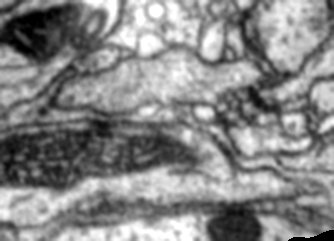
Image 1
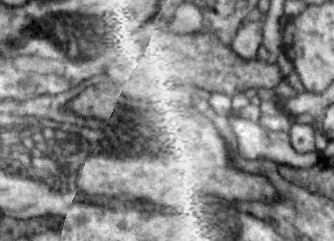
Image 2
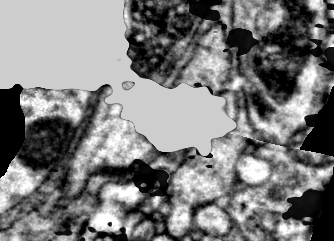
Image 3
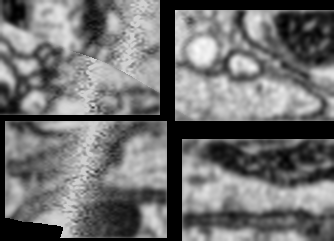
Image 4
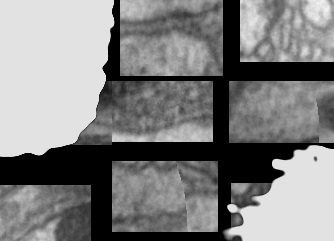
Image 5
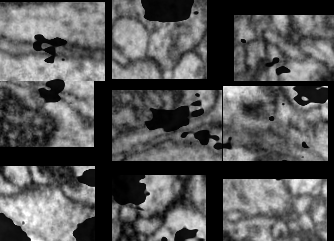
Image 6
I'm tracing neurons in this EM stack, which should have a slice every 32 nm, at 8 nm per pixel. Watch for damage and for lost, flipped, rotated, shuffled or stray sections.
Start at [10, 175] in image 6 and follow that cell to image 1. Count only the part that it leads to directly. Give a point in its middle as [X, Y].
[295, 124]

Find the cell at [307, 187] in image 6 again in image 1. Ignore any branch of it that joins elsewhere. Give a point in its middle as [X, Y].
[213, 42]

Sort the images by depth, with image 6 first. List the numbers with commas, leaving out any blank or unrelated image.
6, 5, 4, 3, 2, 1

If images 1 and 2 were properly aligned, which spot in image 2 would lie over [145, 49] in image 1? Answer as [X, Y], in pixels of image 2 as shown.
[182, 24]

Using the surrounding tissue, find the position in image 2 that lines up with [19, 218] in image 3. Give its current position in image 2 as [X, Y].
[295, 230]

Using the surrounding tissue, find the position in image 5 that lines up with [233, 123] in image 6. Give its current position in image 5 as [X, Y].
[269, 133]

